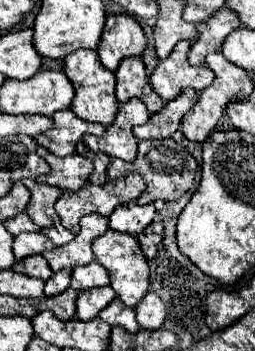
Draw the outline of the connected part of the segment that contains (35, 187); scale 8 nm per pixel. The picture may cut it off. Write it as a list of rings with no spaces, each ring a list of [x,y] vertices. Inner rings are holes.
[[[23,179],[21,183],[31,191],[27,215],[35,221],[35,225],[39,225],[41,229],[59,225],[61,221],[59,221],[59,215],[55,213],[53,205],[63,195],[63,191],[59,187],[51,187],[47,183],[37,183],[33,179]]]

